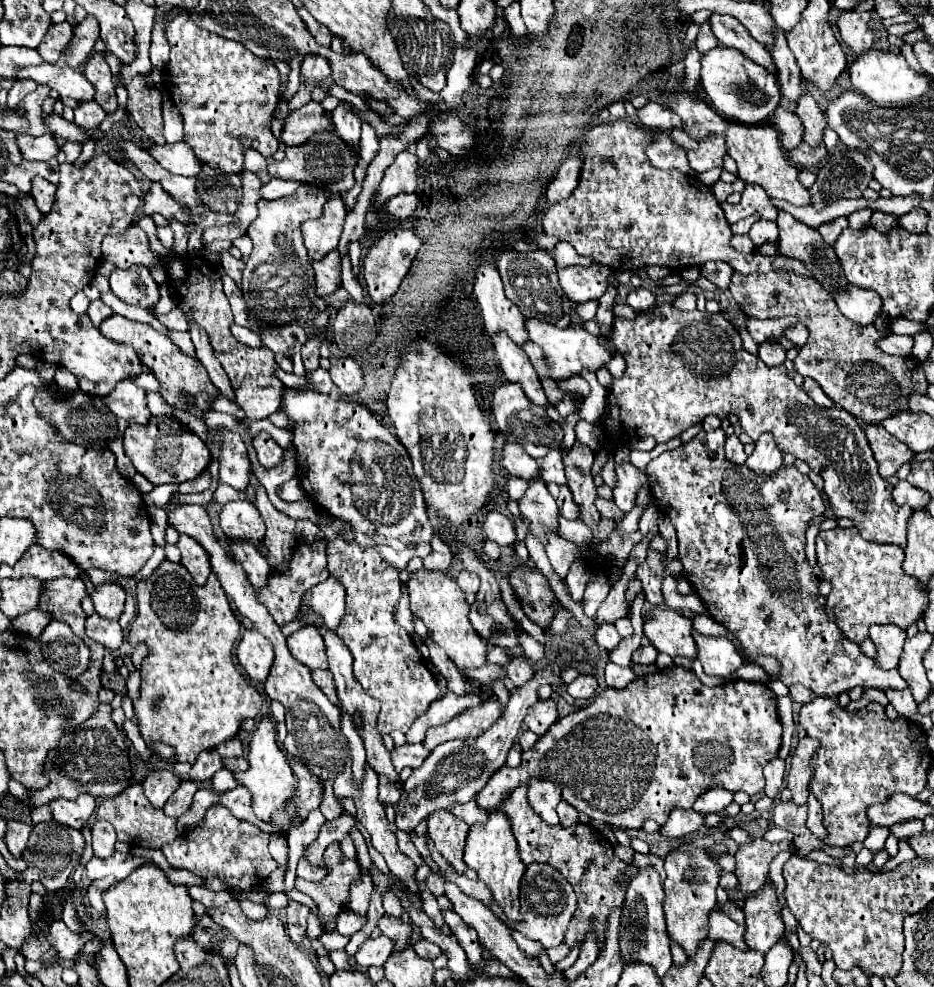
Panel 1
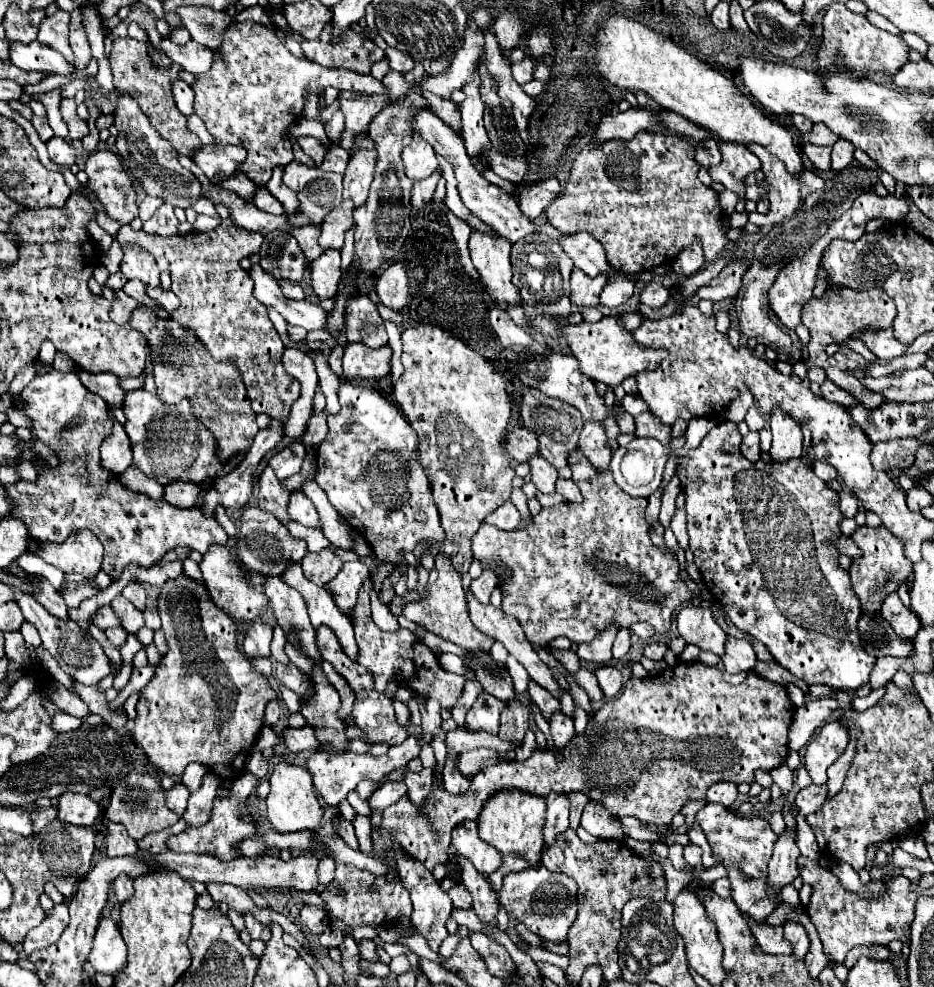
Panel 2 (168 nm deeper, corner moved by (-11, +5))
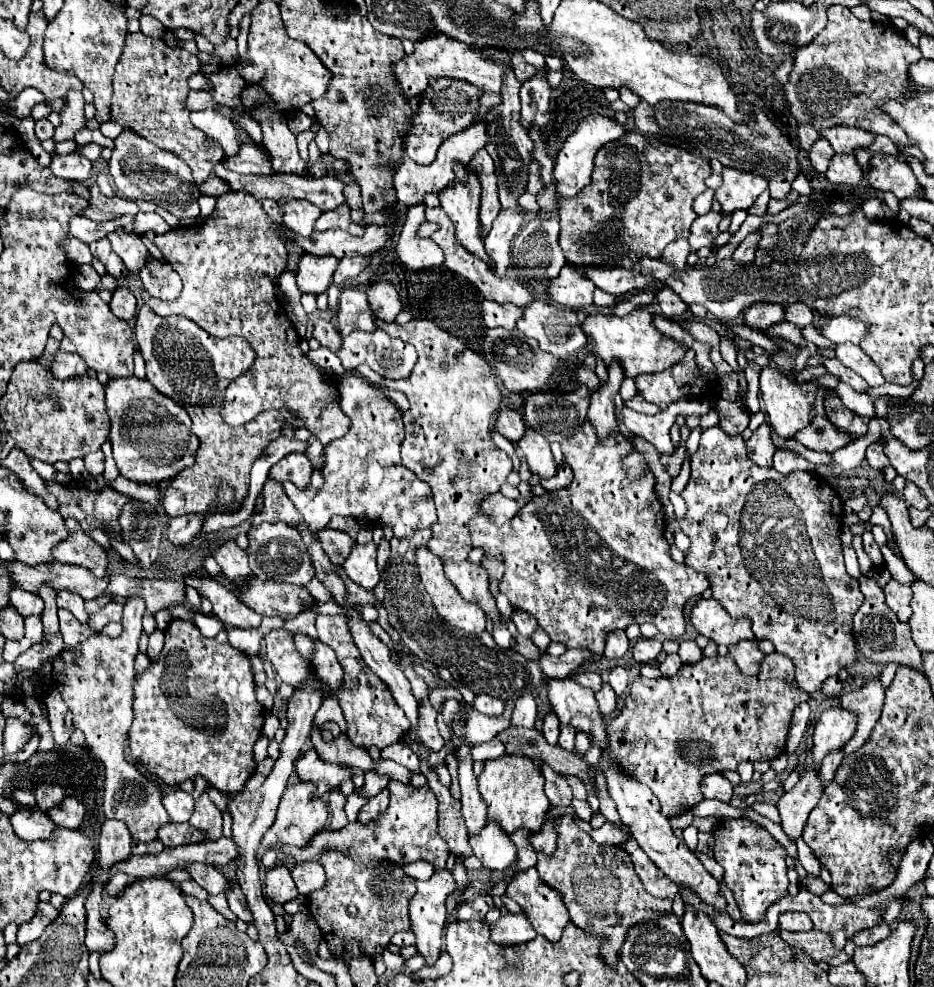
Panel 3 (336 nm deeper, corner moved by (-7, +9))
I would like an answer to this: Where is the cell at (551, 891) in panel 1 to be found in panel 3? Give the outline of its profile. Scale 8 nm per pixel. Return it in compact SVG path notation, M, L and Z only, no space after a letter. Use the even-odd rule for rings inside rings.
M535 867L519 871L507 883L505 893L523 907L523 913L539 935L549 941L559 941L563 927L569 921L567 907L563 903L563 895L541 881Z

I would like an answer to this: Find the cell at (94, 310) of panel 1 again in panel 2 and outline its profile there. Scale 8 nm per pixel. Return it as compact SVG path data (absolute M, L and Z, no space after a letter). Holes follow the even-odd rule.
M123 289L115 291L115 301L113 301L113 309L111 309L111 319L117 323L117 325L127 325L129 323L129 317L133 313L133 309L137 309L139 303L129 297Z

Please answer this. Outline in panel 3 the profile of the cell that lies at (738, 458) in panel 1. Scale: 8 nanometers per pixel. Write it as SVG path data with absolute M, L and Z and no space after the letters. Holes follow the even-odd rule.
M763 423L753 435L745 441L749 459L761 467L771 467L773 465L773 455L775 455L775 445L771 441L771 429L767 423Z

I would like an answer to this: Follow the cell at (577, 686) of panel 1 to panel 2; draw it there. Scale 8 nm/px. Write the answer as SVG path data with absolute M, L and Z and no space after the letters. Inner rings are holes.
M599 667L595 671L595 675L597 675L597 681L599 681L599 685L601 685L603 693L605 693L605 699L613 701L623 689L623 675L621 675L621 671L617 667Z

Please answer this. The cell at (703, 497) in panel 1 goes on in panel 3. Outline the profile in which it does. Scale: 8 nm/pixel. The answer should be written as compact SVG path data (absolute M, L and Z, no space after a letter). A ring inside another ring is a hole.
M715 425L715 427L709 427L701 433L699 449L691 455L691 479L689 479L687 487L681 491L681 497L687 503L687 515L683 519L677 519L673 515L669 519L667 531L681 529L683 533L689 535L691 547L685 555L685 563L707 575L711 591L713 591L713 599L717 599L733 619L737 619L737 621L739 619L751 619L751 629L753 629L755 637L757 639L769 639L775 645L777 653L781 653L793 661L795 681L797 681L799 689L803 689L807 693L815 693L827 677L839 675L841 669L851 669L857 663L857 647L855 647L855 639L853 639L851 621L853 621L853 615L857 613L863 597L859 591L859 581L853 579L845 571L843 553L841 553L841 539L839 539L841 527L843 527L843 501L827 479L821 479L817 473L811 473L811 471L793 471L789 475L781 475L779 471L775 471L775 467L759 467L753 461L749 461L741 435L731 437L731 435L723 433L723 429L719 425Z

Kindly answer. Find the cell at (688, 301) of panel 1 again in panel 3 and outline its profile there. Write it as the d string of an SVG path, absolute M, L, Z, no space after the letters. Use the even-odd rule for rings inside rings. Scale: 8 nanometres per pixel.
M751 233L751 235L747 235L745 237L745 241L733 251L733 261L737 263L737 265L749 265L751 261L753 261L753 253L755 253L755 247L757 247L757 241L759 241L761 237L757 235L757 233Z

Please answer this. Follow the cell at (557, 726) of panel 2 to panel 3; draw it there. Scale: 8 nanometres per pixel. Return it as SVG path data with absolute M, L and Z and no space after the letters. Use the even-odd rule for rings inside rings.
M561 723L561 735L559 735L559 745L567 751L573 751L573 745L575 745L575 727L573 725L565 725Z

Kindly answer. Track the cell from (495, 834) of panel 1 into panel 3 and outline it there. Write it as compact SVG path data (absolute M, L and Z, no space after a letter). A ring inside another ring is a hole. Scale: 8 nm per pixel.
M503 755L489 759L479 775L479 793L487 803L487 819L497 823L507 835L515 833L517 829L539 833L549 811L549 799L543 793L543 783L545 779L541 771L527 757Z

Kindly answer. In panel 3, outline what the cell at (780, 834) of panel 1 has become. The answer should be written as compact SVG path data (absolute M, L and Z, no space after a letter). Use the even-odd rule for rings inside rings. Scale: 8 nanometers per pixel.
M755 803L753 809L755 809L759 815L771 819L773 823L779 823L779 813L777 813L777 807L775 807L775 805L771 805L771 803Z

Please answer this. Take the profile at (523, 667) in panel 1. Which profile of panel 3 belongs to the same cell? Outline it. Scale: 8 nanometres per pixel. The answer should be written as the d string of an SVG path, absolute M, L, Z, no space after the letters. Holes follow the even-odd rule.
M547 711L545 717L543 717L543 735L545 739L555 745L557 743L557 737L559 737L559 719L553 711Z

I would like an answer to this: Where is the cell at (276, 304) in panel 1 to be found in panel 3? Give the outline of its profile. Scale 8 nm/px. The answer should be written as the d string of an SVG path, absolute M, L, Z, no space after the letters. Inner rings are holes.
M261 109L257 113L257 123L263 129L265 149L273 155L273 169L277 173L295 173L295 175L309 175L307 163L297 153L295 135L287 127L285 117L277 117L277 113L269 113L269 109Z

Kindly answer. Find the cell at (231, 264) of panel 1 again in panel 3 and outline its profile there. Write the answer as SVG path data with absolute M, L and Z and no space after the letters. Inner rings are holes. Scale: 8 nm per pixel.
M317 319L317 321L313 323L313 337L315 337L323 347L329 347L333 353L341 347L341 335L337 333L337 329L333 327L331 321Z

